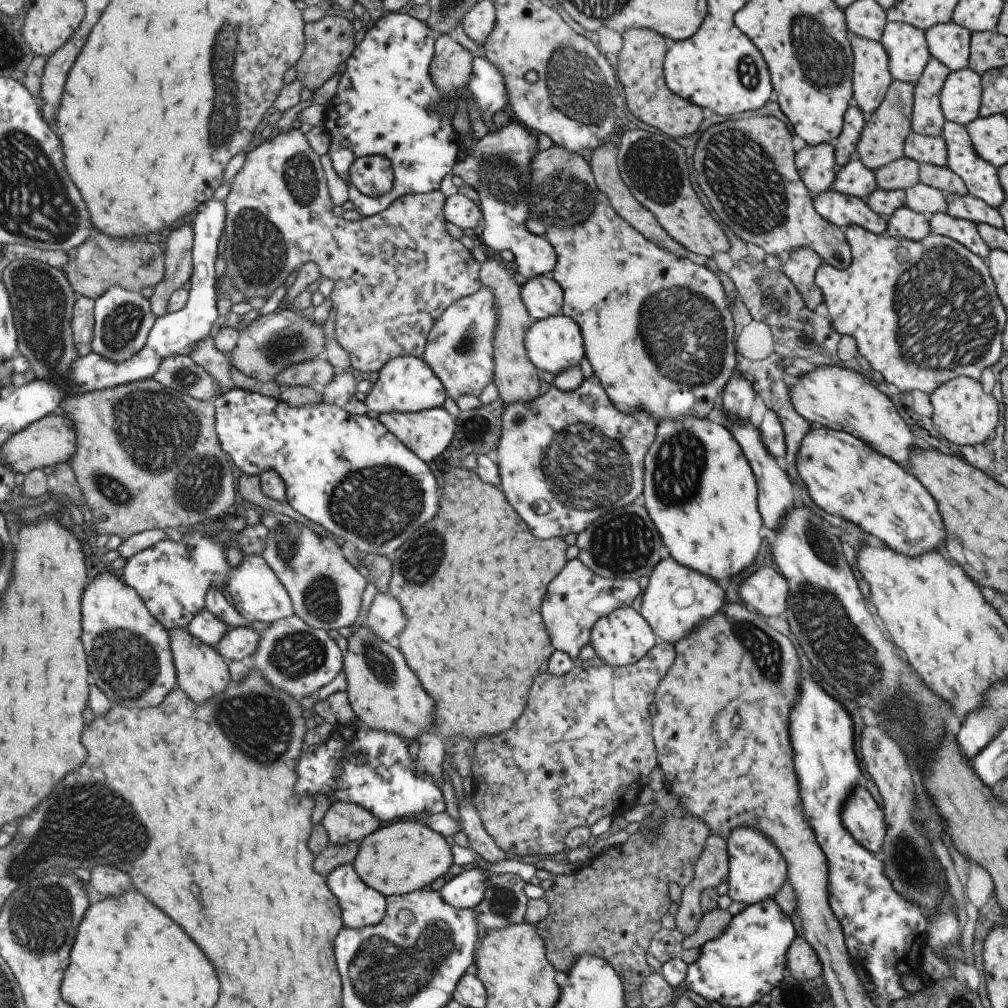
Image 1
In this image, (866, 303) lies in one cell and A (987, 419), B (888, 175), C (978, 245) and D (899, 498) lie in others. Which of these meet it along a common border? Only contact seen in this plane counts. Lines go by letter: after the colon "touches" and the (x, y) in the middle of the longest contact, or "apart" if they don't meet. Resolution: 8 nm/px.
A: touches (951, 378)
B: apart
C: touches (958, 243)
D: apart

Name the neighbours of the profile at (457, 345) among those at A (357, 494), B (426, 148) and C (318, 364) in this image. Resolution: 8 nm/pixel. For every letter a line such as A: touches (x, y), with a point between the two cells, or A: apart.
A: apart
B: apart
C: apart

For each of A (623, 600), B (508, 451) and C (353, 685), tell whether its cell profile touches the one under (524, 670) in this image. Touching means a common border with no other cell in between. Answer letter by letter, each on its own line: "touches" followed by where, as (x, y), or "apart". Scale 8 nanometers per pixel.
A: touches (539, 609)
B: touches (522, 519)
C: touches (420, 685)

